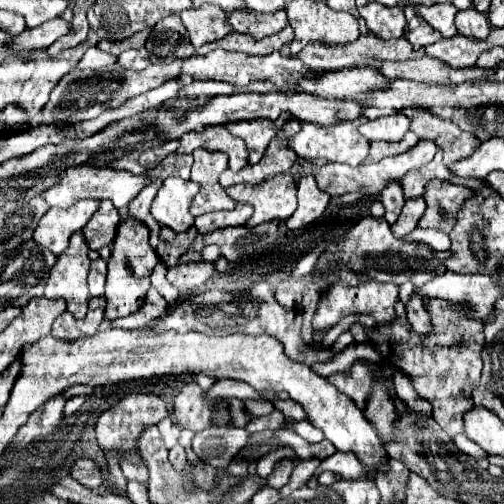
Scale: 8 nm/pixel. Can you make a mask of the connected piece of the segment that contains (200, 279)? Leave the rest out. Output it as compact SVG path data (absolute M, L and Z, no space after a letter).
M186 263L168 269L168 281L178 289L196 289L216 273L214 263Z

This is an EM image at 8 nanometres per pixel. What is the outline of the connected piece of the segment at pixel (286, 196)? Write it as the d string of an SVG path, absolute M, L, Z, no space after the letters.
M286 173L274 175L258 185L232 185L228 187L228 195L234 201L250 203L254 207L254 213L246 223L248 227L256 227L272 219L288 219L296 211L296 181Z

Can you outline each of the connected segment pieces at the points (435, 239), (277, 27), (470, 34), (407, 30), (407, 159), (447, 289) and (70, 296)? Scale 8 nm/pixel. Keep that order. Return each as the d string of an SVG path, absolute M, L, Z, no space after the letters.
M416 228L411 231L404 239L407 242L424 242L436 251L446 251L451 247L451 241L447 234L434 229Z
M280 9L276 13L252 13L252 11L232 11L228 15L230 25L238 33L248 33L254 39L262 39L274 33L280 33L286 25L286 9Z
M466 9L456 13L456 29L458 35L464 35L468 39L486 39L490 33L488 17L476 9Z
M412 5L404 7L404 15L406 15L406 27L404 27L404 37L410 41L410 45L414 49L426 47L430 43L436 43L442 39L440 31L432 29L424 19L420 19L420 15L416 15L416 11L412 9Z
M420 141L414 149L402 153L402 155L396 155L396 157L386 157L384 161L380 163L374 163L374 165L360 165L360 167L350 167L350 165L342 165L342 163L330 163L326 167L322 167L320 171L314 173L316 181L318 181L318 187L326 193L330 193L332 197L340 197L340 195L346 195L346 193L366 193L366 195L378 195L382 193L384 187L388 187L390 183L394 181L400 181L412 167L422 167L422 165L428 165L434 157L436 149L434 145L430 145L428 141Z
M436 271L434 277L424 283L414 295L412 303L422 303L424 297L440 297L440 299L452 299L452 301L468 301L474 306L474 313L468 317L476 320L484 320L490 313L494 301L502 297L502 293L494 287L494 275L456 275L450 271Z
M82 233L72 235L70 247L58 257L56 265L48 273L48 281L44 287L46 297L62 297L68 303L68 311L76 319L84 319L88 307L88 245Z

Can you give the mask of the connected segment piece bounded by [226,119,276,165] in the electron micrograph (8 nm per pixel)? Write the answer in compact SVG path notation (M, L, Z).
M252 119L248 123L226 123L228 131L240 139L246 141L248 145L248 151L250 151L250 157L248 161L254 165L262 159L270 139L274 137L276 133L276 127L274 127L274 121L270 119Z

